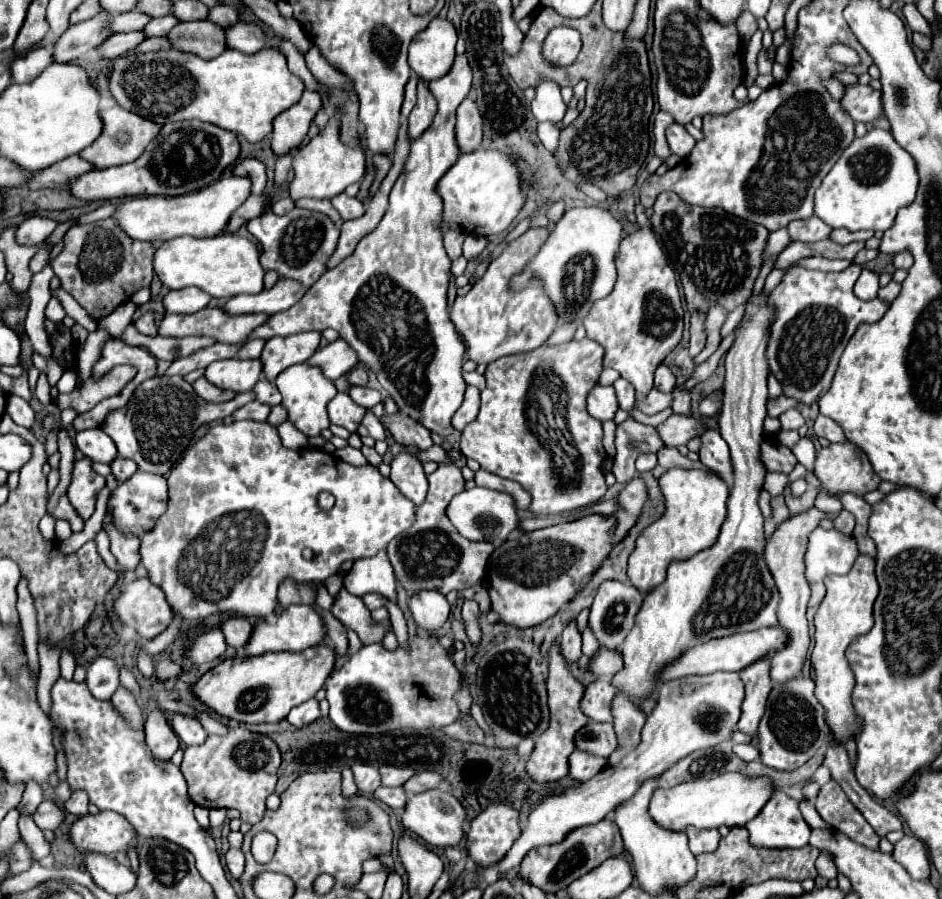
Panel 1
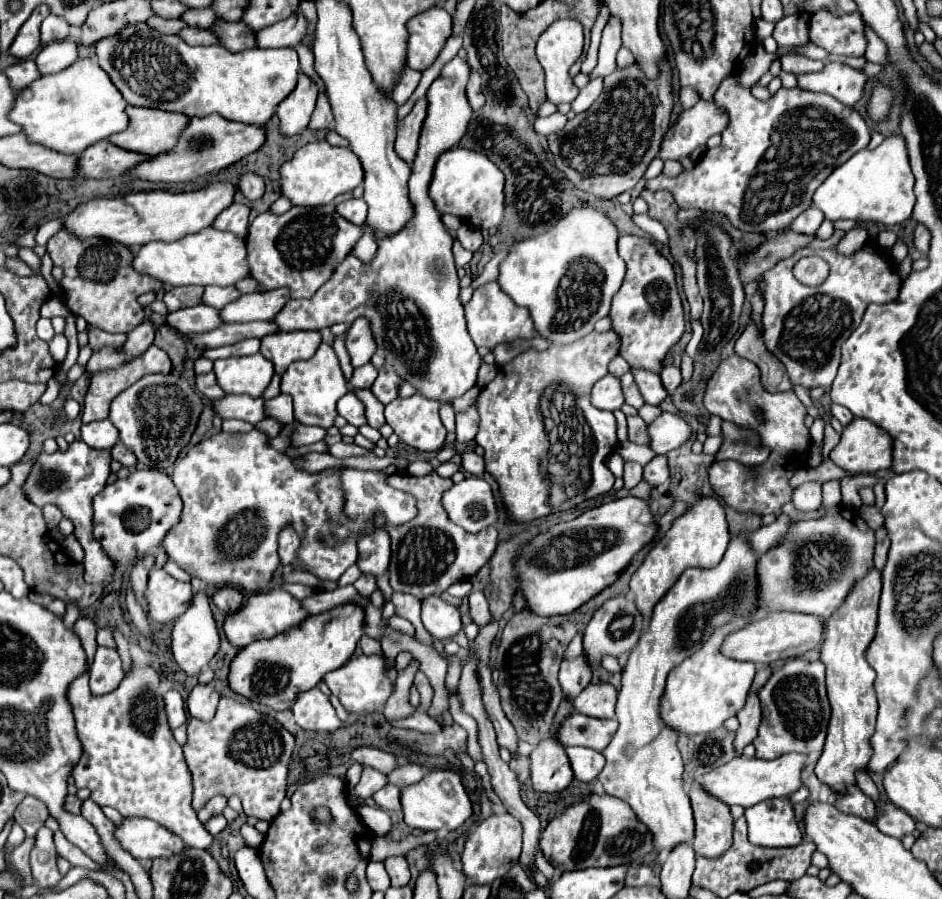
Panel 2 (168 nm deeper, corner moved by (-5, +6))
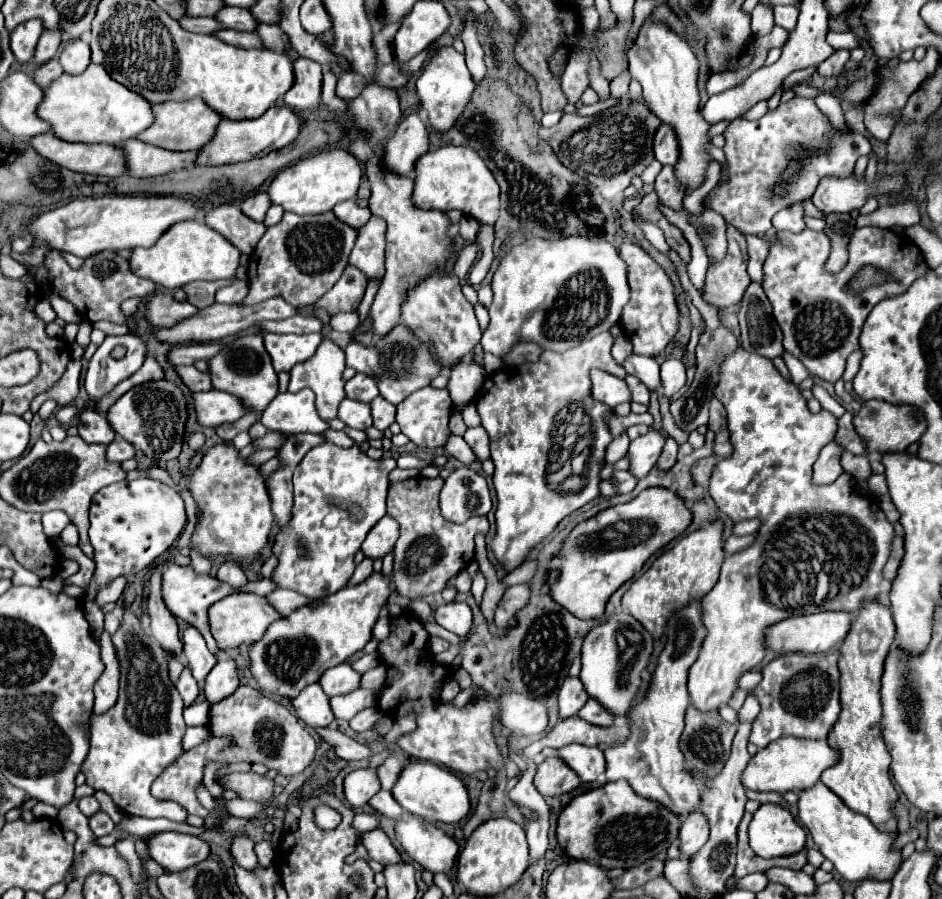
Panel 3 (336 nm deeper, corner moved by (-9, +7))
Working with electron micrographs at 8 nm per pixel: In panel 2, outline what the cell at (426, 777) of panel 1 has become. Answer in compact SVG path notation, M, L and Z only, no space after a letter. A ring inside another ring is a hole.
M411 763L411 765L401 765L401 767L397 767L395 773L389 773L387 777L389 777L389 781L391 781L393 785L397 785L397 787L407 787L407 785L413 785L413 783L417 783L419 779L423 779L423 775L425 775L423 767Z

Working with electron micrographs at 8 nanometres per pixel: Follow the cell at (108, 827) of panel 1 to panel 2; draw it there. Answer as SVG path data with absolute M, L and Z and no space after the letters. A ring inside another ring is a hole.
M123 817L113 835L117 841L121 841L119 845L137 859L171 857L185 847L177 835L169 833L151 819L141 817Z

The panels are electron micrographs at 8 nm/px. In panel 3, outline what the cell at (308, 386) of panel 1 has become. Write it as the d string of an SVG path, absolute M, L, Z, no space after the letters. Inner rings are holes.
M323 338L323 342L319 344L317 352L301 362L301 364L295 364L293 370L291 370L291 382L289 382L289 392L299 392L301 388L311 388L317 396L315 404L317 404L317 412L323 420L331 420L337 416L337 408L339 408L339 402L345 398L345 382L343 382L343 370L345 370L345 352L329 338Z

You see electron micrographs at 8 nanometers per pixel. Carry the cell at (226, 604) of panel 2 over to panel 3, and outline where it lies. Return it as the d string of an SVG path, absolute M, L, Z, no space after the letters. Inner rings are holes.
M227 560L227 562L223 562L223 564L219 566L217 578L223 580L223 582L227 582L227 584L233 584L233 586L237 586L237 588L243 586L243 584L247 584L245 572L243 572L241 566L239 566L237 562L233 562L233 560Z

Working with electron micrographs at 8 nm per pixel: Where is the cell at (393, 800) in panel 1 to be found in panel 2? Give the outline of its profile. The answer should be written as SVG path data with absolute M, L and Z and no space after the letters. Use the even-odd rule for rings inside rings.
M385 785L373 795L373 799L385 811L401 811L401 789L395 785Z

